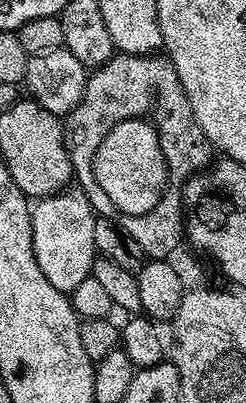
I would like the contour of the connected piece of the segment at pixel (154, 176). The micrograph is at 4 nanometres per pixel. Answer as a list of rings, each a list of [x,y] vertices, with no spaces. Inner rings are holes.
[[[136,117],[114,126],[102,140],[92,162],[93,183],[117,213],[123,216],[145,216],[153,213],[169,183],[168,164],[161,150],[155,125]]]

